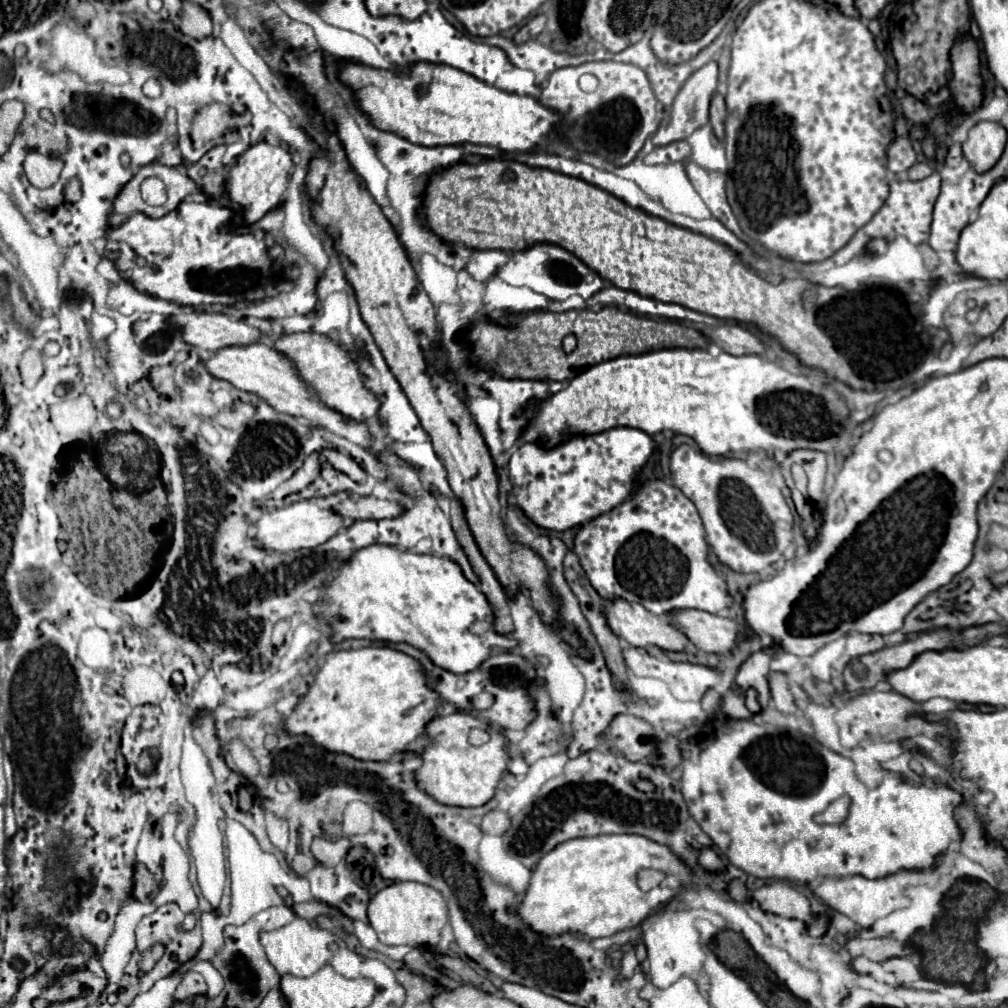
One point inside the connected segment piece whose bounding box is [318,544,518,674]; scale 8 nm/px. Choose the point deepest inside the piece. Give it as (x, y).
(383, 593)

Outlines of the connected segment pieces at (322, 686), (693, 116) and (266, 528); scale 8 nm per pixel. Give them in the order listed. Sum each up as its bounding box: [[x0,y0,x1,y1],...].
[[284,646,440,760],[652,60,718,146],[256,500,342,552]]

